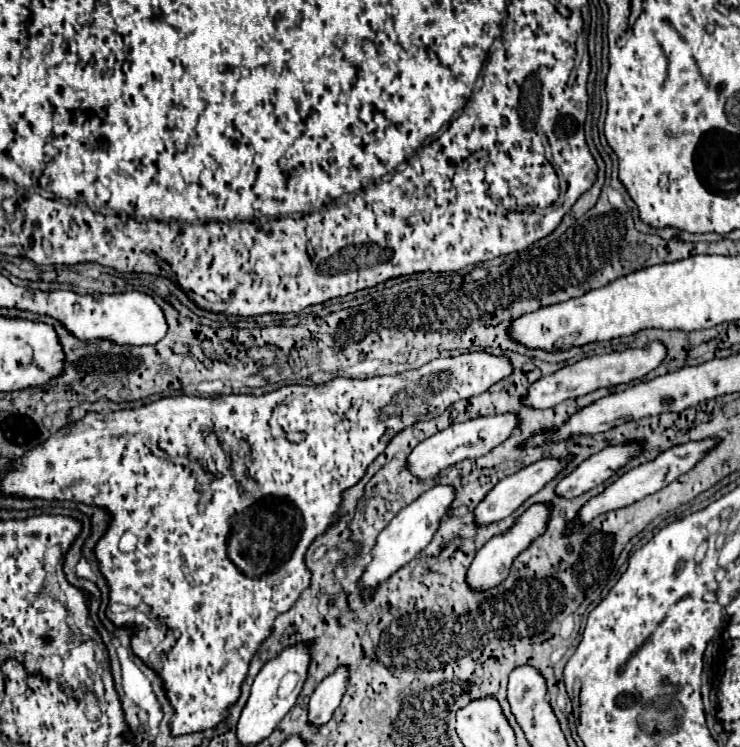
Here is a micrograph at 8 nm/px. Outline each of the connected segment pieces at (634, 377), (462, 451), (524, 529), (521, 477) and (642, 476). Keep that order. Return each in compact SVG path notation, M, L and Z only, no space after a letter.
M654 341L648 349L626 349L626 351L614 351L608 355L594 355L594 357L586 357L580 359L572 365L564 365L562 369L558 369L556 373L542 377L538 381L534 381L528 387L528 393L524 397L524 405L532 407L532 409L548 409L554 407L566 399L576 399L580 395L588 395L600 387L614 387L620 383L630 383L630 381L638 381L642 379L646 373L650 373L652 369L656 369L666 357L666 349L660 341Z
M512 413L494 415L494 417L478 417L478 419L464 421L464 423L452 423L448 429L442 429L440 433L424 439L420 445L416 445L412 449L412 453L406 459L408 471L420 481L432 479L434 475L438 475L440 471L444 471L446 467L450 467L458 461L486 455L496 445L504 443L516 427L518 427L518 419Z
M532 505L528 511L524 511L518 521L514 523L514 527L510 531L506 531L504 535L496 535L492 537L474 557L472 565L468 567L468 573L466 573L466 581L468 581L468 587L470 589L476 589L476 593L482 593L482 591L488 591L490 587L496 587L500 585L508 573L510 573L510 567L512 567L512 561L538 537L546 531L546 521L548 521L548 509L544 505Z
M542 459L542 461L536 461L524 469L520 469L518 473L510 475L510 477L504 477L502 481L498 481L484 497L484 501L480 501L480 505L474 509L474 521L478 527L488 527L490 523L496 523L500 519L506 519L510 513L514 513L528 497L532 497L534 493L538 493L548 481L552 481L560 471L562 467L566 465L568 459Z
M706 439L706 441L676 445L676 447L668 449L668 451L664 451L664 453L660 453L654 461L648 461L648 463L644 463L644 465L638 465L636 469L626 471L626 473L620 475L614 483L610 483L602 493L598 493L596 497L588 499L588 501L584 503L584 507L580 509L580 513L576 515L574 523L586 525L586 523L590 523L592 519L596 519L596 517L602 515L602 513L608 513L608 511L614 511L614 509L620 509L620 507L628 507L628 505L632 505L632 503L644 499L644 497L648 497L648 495L660 491L662 487L666 487L668 483L672 483L676 477L680 477L680 475L684 475L686 471L690 471L690 469L706 455L706 451L712 449L718 441L720 441L720 439Z

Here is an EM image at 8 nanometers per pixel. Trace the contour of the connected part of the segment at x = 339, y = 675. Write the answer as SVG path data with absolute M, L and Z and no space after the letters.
M340 667L316 687L308 703L308 723L320 727L332 719L346 691L346 683L348 683L348 669Z

